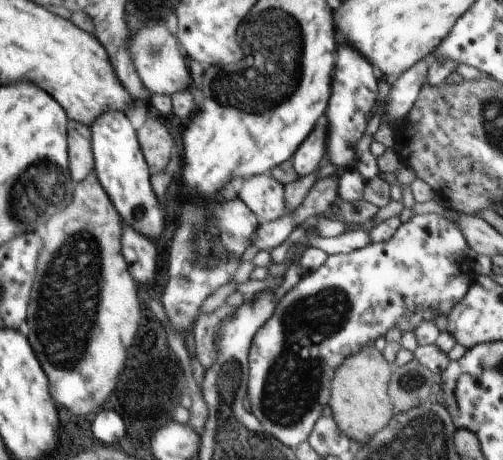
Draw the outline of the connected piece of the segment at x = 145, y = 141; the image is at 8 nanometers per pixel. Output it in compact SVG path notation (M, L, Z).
M152 114L138 131L139 141L143 148L146 161L150 164L151 173L159 173L171 159L173 139L161 119L155 119Z

